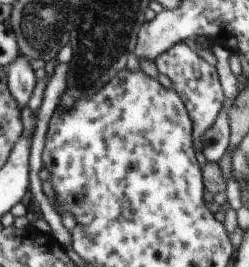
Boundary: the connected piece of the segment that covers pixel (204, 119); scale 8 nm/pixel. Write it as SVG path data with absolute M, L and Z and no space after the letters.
M184 42L169 47L168 50L154 59L154 64L158 73L169 78L172 90L176 91L183 99L188 115L192 116L193 120L193 141L200 149L202 145L200 143L201 134L208 127L211 127L219 109L221 109L221 103L223 103L223 91L219 85L217 73L215 73L215 66L211 67L209 63L199 59L199 55L195 55L195 51L191 51Z

